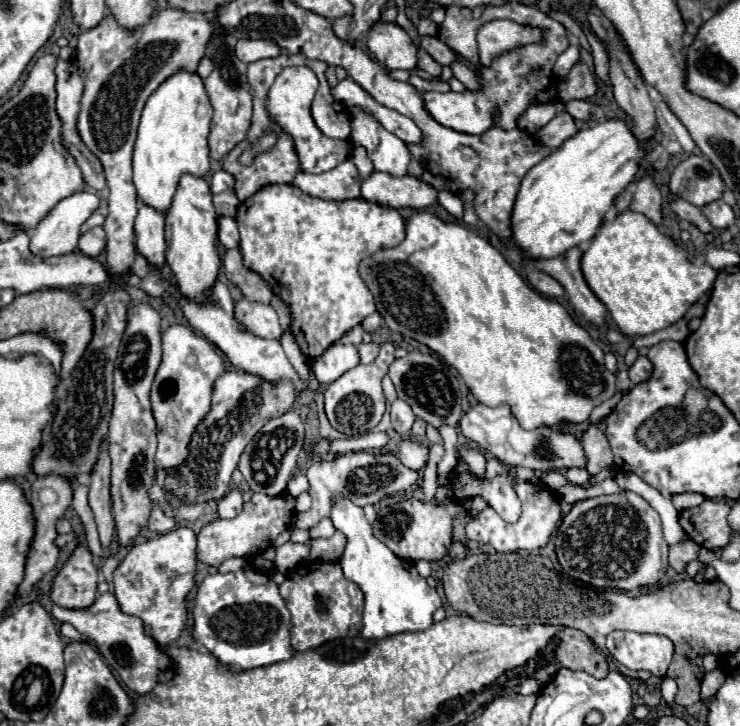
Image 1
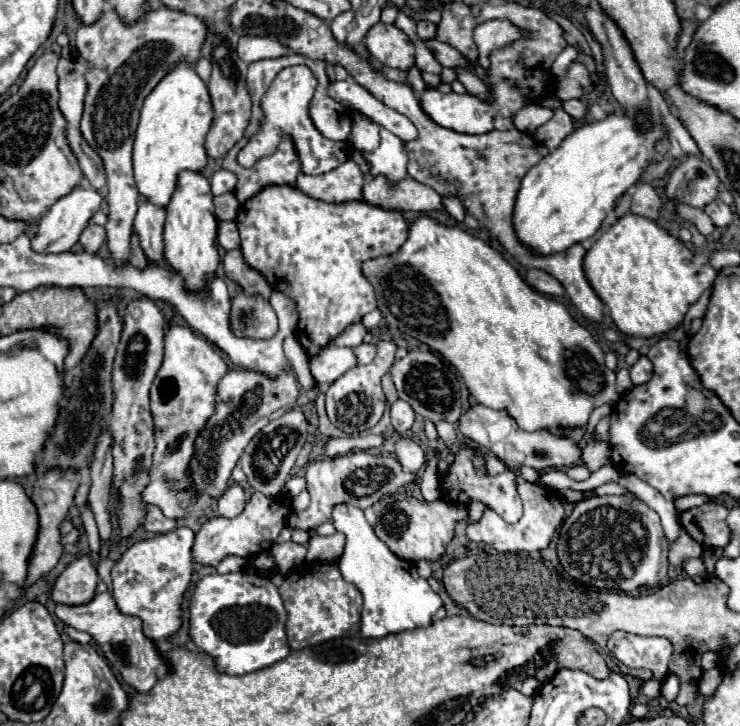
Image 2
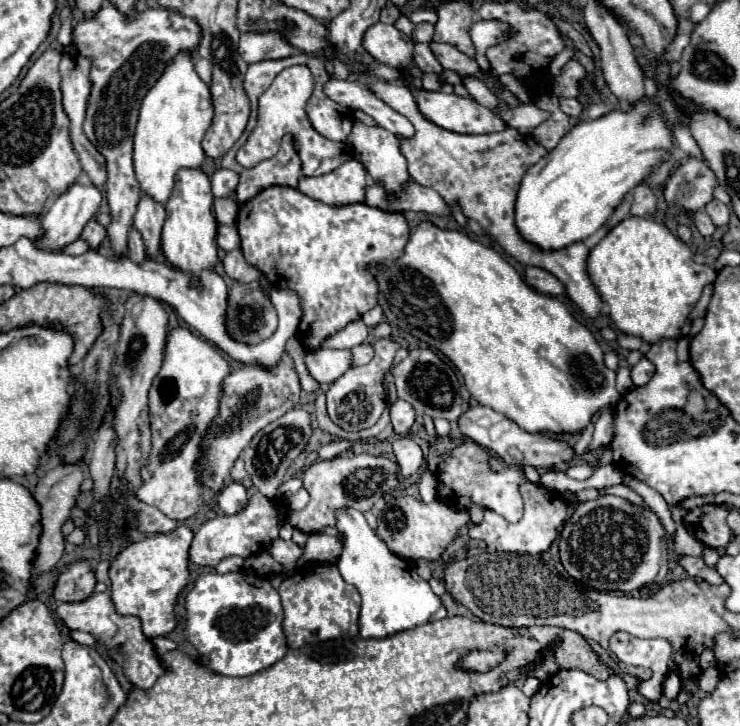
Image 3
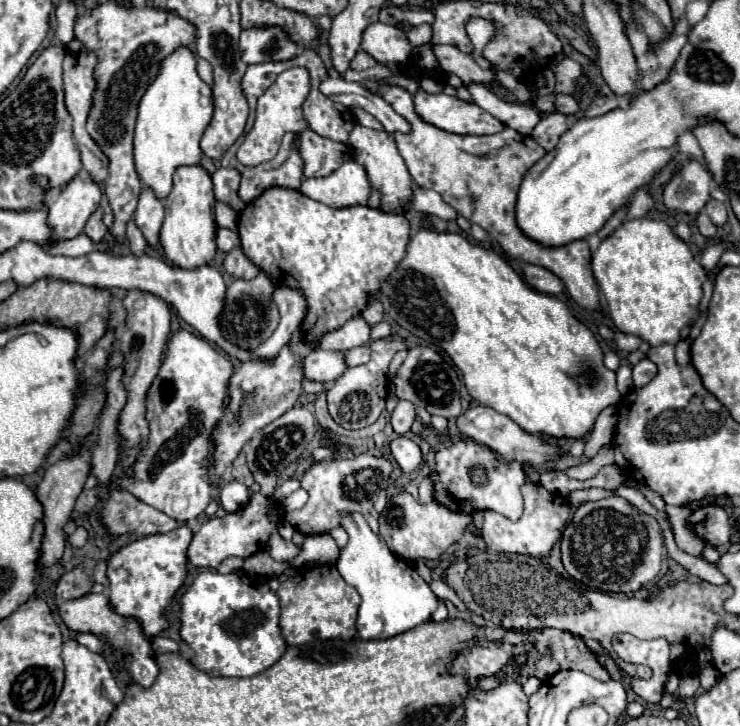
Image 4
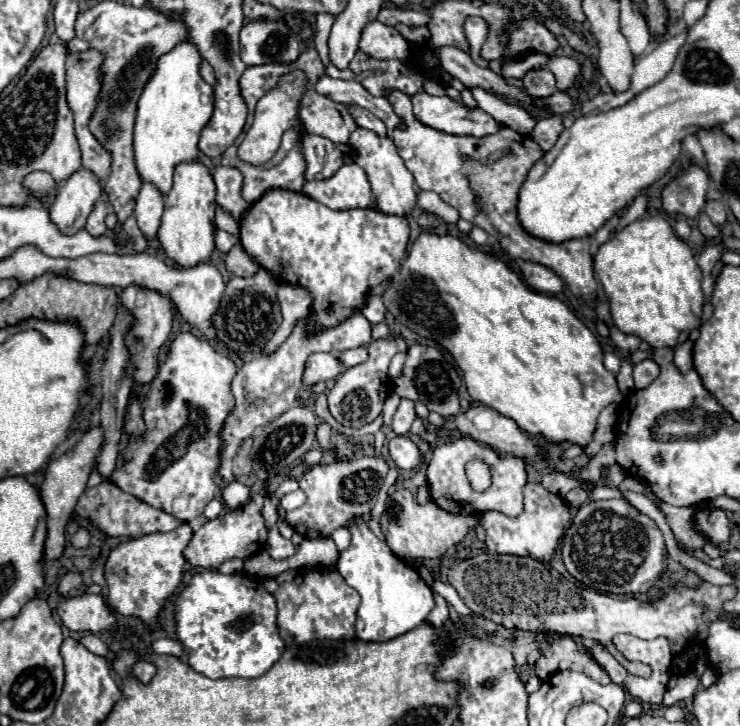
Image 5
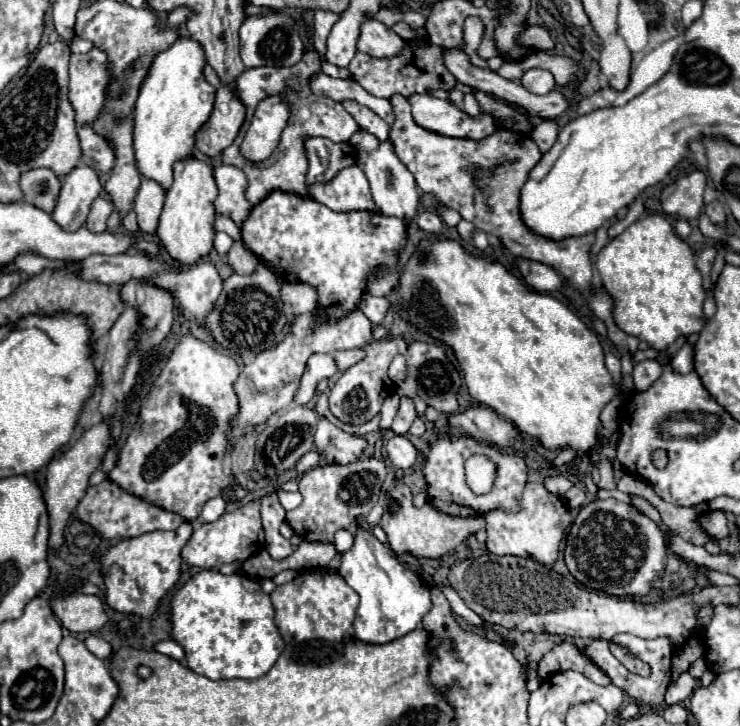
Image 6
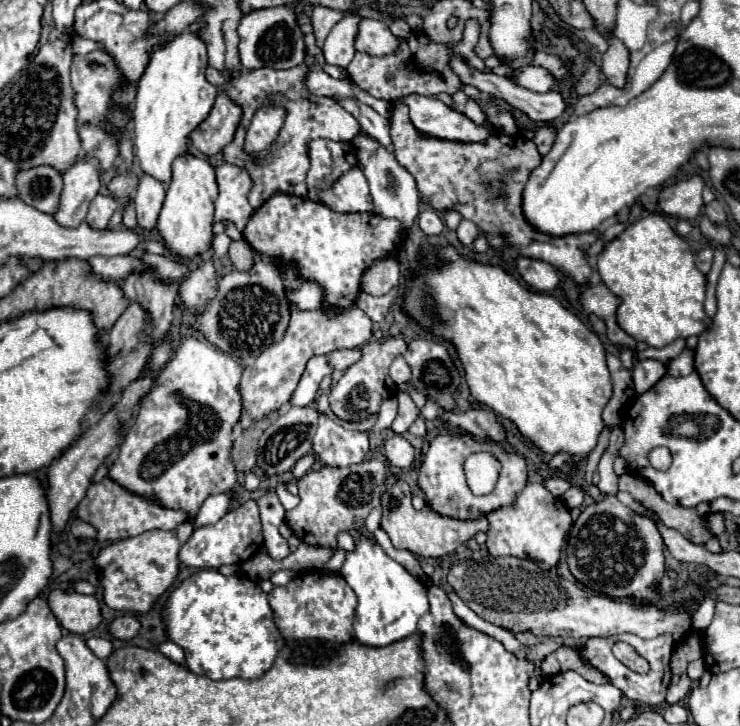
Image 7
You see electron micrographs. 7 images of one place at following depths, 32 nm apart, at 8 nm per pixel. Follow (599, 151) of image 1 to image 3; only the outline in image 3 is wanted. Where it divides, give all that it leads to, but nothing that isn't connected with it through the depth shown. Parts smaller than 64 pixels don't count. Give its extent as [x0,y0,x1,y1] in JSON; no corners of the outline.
[516,90,684,252]

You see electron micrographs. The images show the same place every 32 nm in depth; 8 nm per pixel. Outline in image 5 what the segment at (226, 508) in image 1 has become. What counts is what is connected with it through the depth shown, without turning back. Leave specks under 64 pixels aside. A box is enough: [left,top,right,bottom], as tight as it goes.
[222,482,250,510]

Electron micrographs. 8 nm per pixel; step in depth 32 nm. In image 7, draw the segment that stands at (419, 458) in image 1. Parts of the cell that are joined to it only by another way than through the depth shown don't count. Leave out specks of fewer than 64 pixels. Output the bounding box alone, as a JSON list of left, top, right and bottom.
[384,436,416,470]

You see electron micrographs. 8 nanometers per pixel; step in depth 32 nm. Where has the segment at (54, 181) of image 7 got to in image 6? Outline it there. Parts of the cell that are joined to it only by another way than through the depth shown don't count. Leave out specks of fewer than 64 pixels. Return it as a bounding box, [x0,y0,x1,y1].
[20,170,60,212]

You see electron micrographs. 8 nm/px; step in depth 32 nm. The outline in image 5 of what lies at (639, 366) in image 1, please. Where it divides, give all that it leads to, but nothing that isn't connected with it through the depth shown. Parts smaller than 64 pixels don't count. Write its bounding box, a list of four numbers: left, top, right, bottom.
[634,360,660,388]

